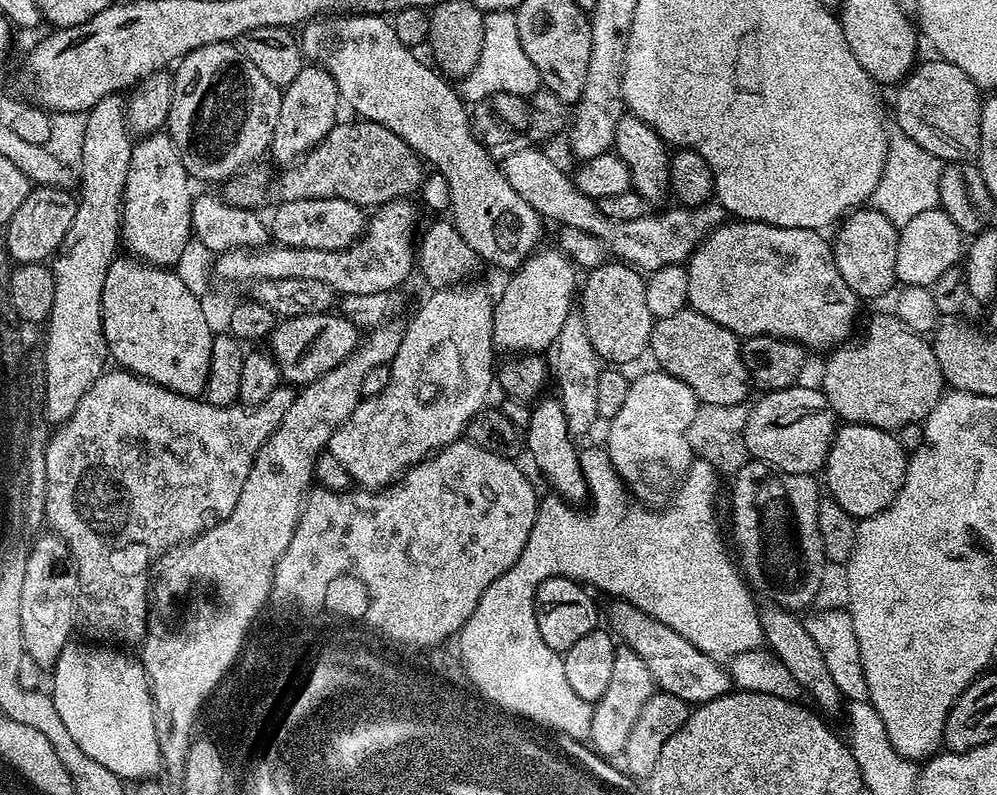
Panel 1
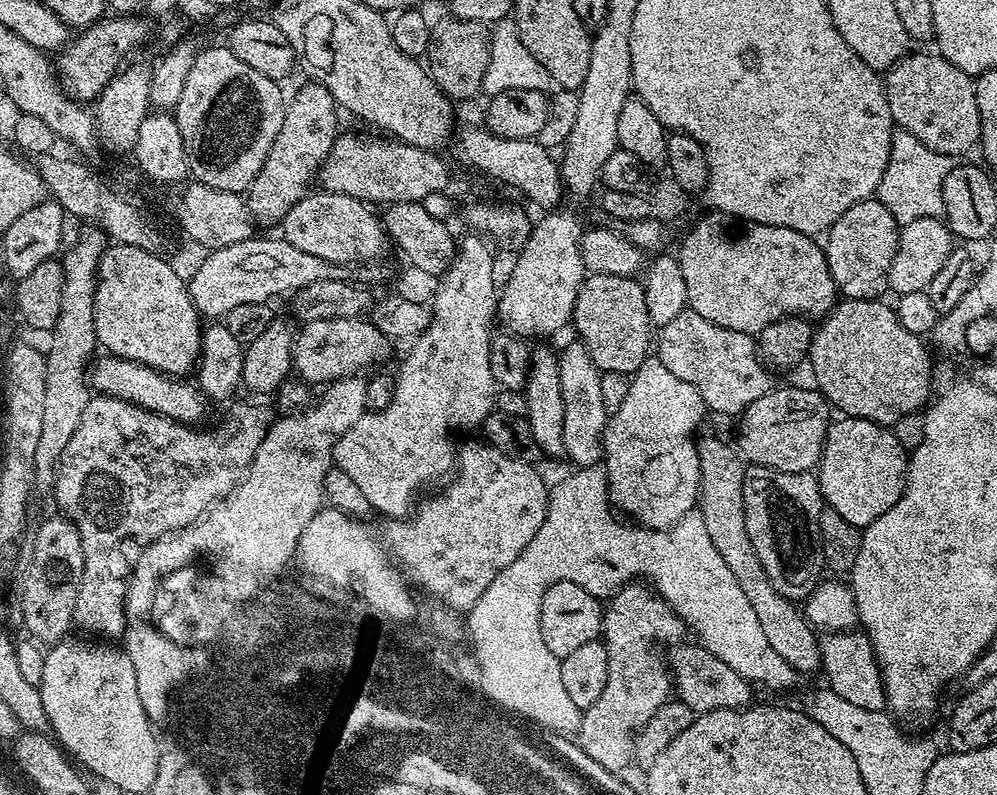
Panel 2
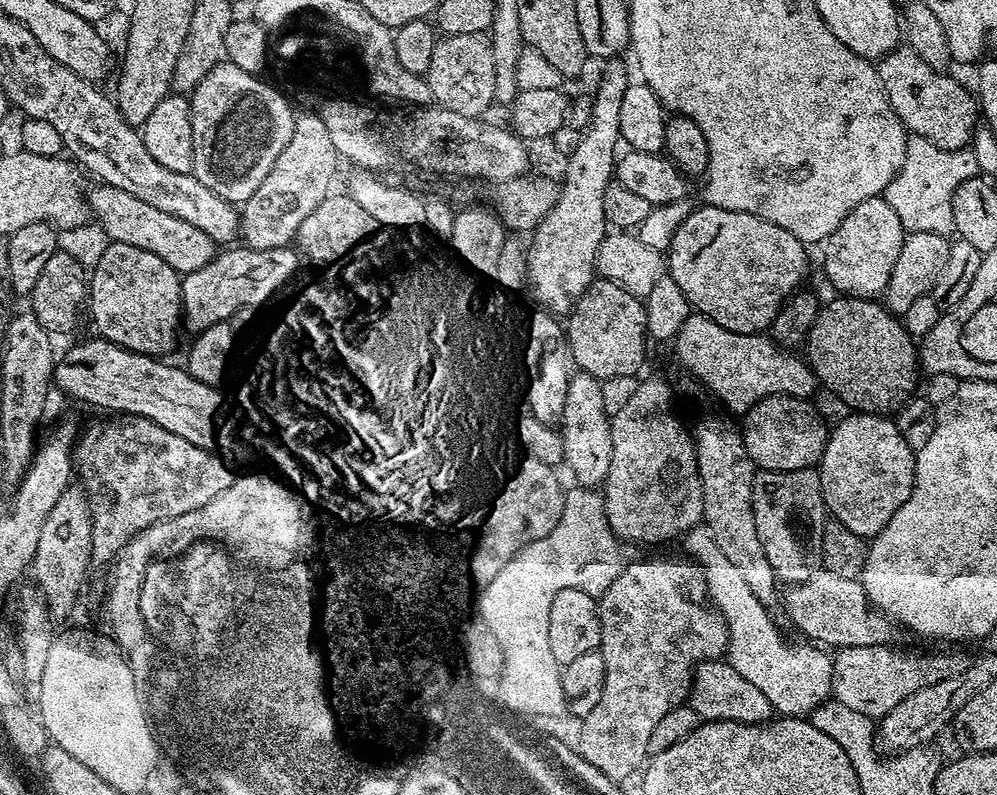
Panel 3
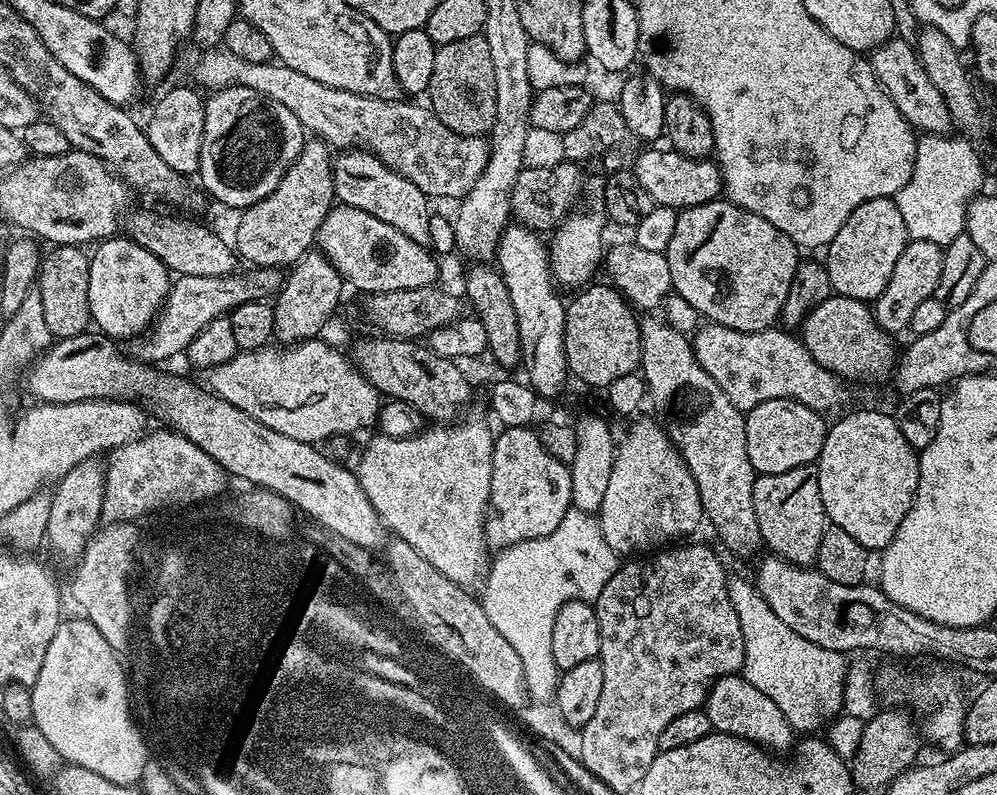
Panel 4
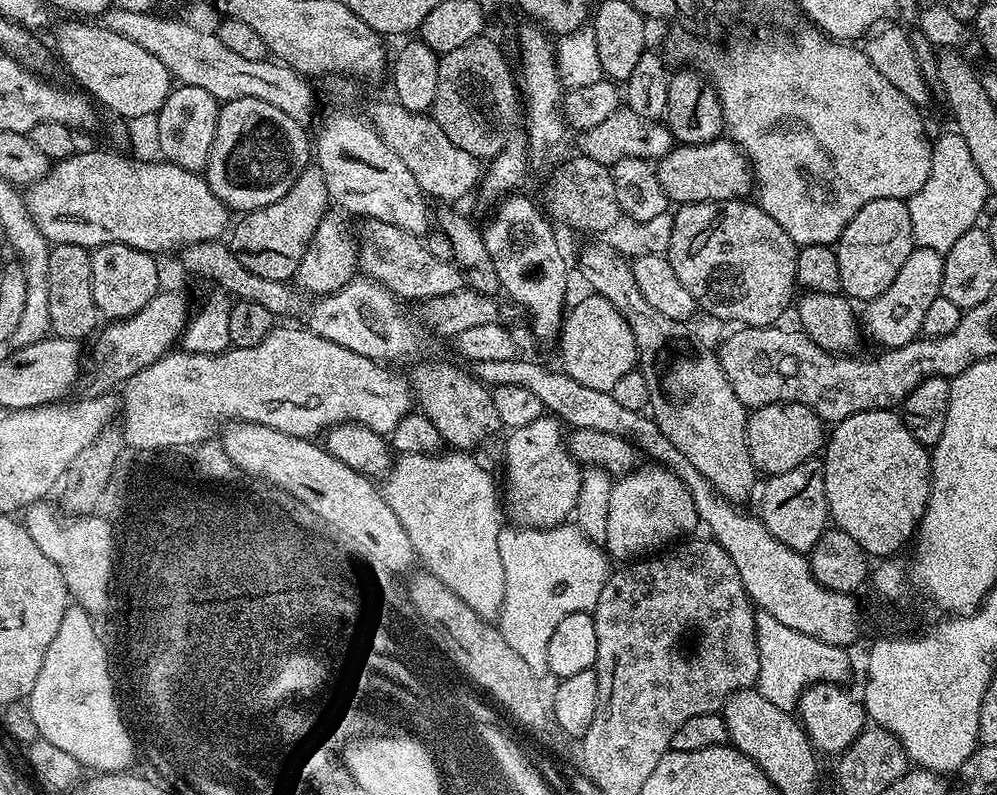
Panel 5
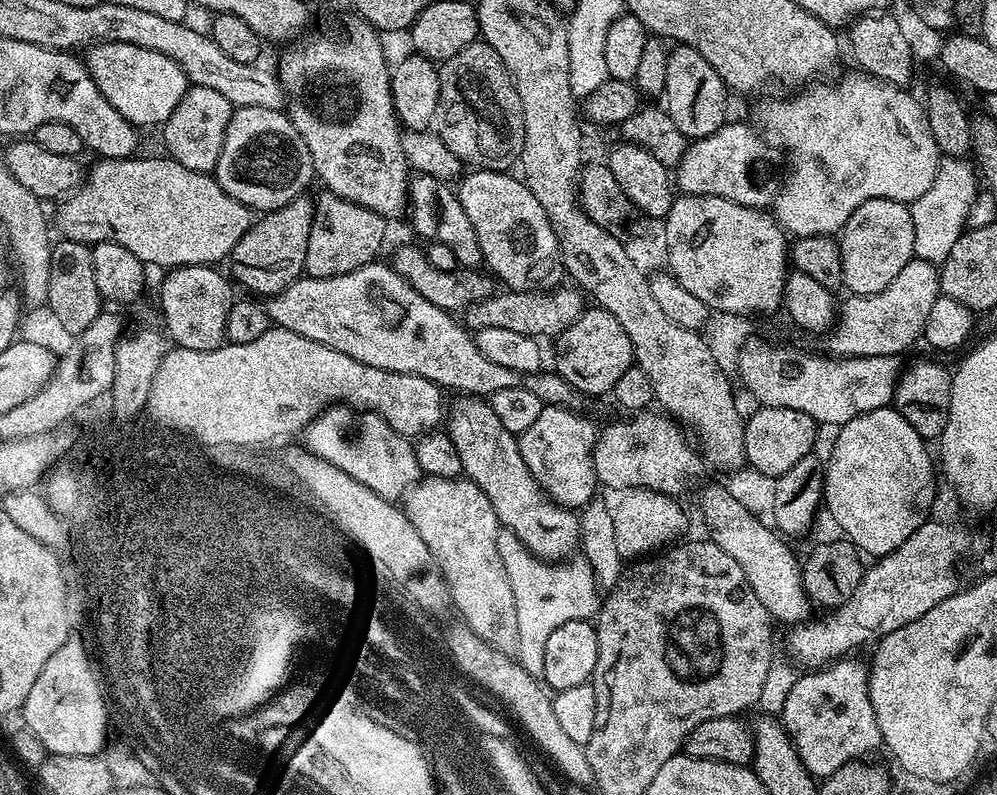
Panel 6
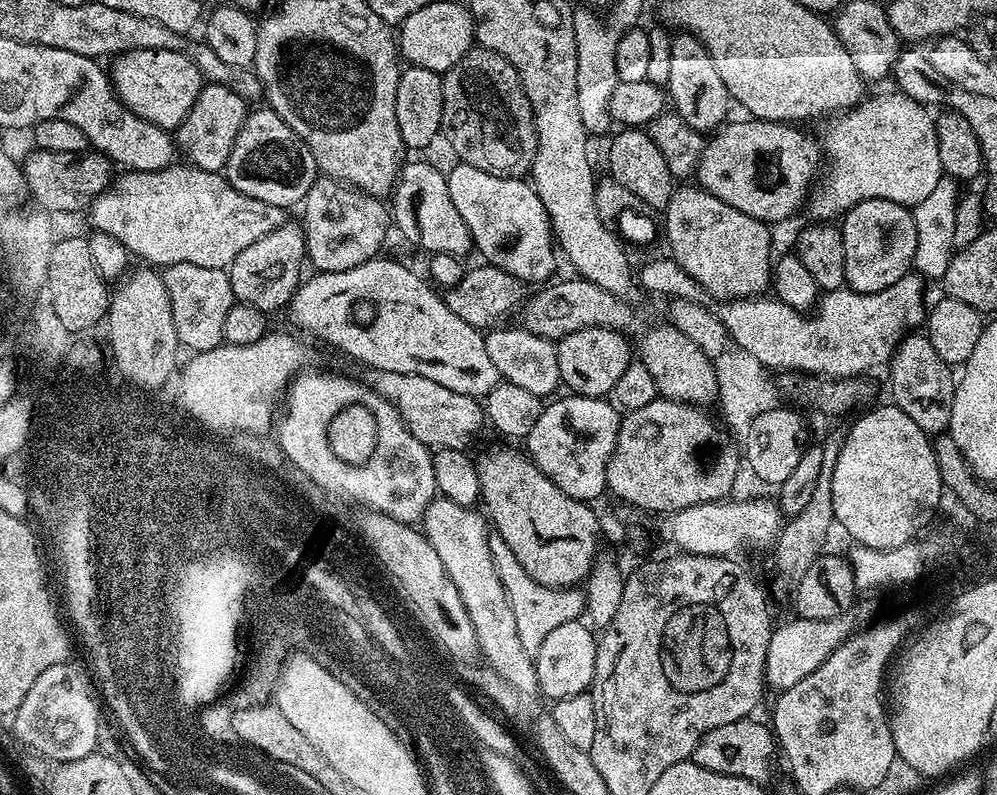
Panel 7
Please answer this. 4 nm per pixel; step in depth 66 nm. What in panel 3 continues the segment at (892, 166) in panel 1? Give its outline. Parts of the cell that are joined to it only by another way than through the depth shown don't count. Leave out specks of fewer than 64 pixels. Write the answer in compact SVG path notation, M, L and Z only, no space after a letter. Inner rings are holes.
M909 135L906 158L902 158L898 174L894 174L890 186L886 186L882 195L886 202L890 202L894 214L898 214L898 222L902 222L905 233L930 232L948 236L953 231L954 190L977 172L976 156L972 150L942 150L926 138Z

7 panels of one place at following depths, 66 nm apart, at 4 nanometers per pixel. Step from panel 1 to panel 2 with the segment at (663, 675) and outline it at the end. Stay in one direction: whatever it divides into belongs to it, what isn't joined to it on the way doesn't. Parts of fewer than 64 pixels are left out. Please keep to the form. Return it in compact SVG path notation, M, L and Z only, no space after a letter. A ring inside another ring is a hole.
M676 642L671 645L672 653L667 653L666 663L670 669L675 695L686 706L690 706L693 714L727 708L747 708L753 703L753 685L742 678L738 670L726 666L722 658L714 658L714 654L710 654L710 650L699 643L684 643Z

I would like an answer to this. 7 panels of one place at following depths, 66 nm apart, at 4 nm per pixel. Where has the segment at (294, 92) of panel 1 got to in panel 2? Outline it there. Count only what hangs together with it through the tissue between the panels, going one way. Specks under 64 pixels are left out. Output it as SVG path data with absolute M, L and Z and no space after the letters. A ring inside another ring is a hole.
M315 82L304 83L308 84L302 85L285 103L282 130L278 130L278 138L274 138L258 178L254 178L246 193L248 214L257 225L279 225L286 213L308 195L338 135L338 105L330 90Z

